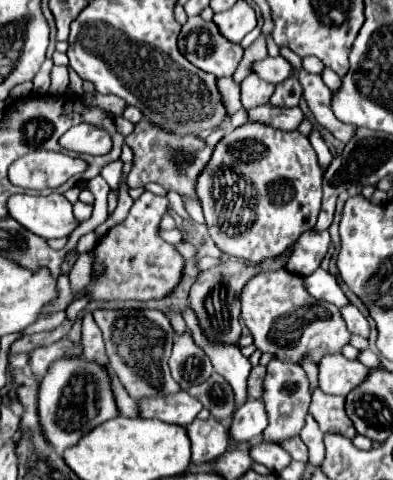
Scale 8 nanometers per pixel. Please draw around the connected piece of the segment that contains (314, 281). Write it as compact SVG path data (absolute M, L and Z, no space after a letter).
M322 268L314 270L310 276L304 276L304 284L306 284L306 290L318 300L328 300L330 304L334 304L338 308L346 306L346 302L348 302L348 298L340 290L336 278Z

